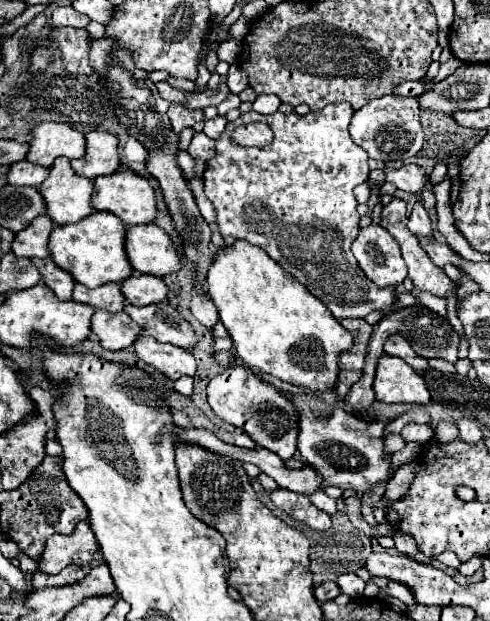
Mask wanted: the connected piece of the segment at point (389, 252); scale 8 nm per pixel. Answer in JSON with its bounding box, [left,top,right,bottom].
[351,225,407,287]

